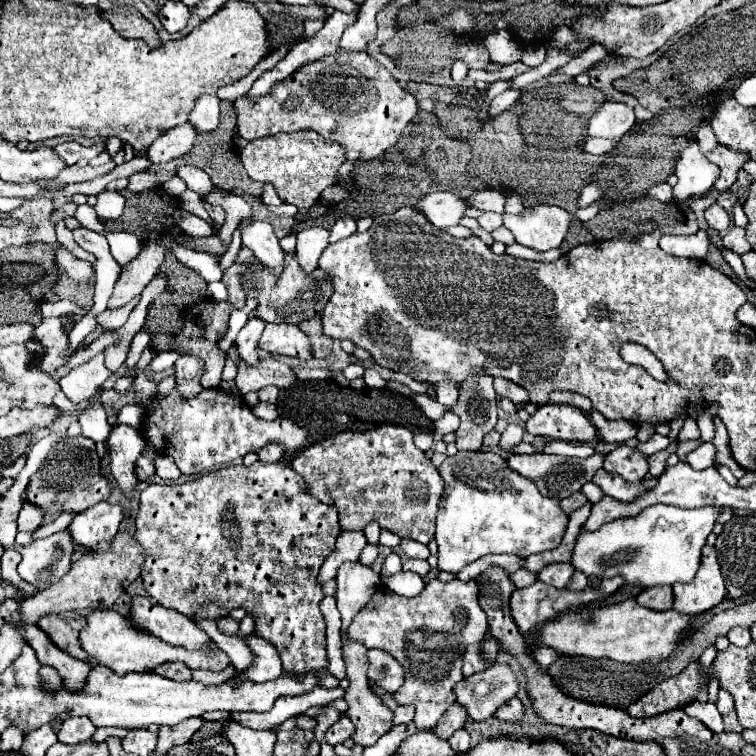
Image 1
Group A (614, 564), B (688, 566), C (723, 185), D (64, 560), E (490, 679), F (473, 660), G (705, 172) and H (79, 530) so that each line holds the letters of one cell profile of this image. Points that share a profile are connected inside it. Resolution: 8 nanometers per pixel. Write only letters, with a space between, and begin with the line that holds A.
A B
C
D
E
F
G
H

